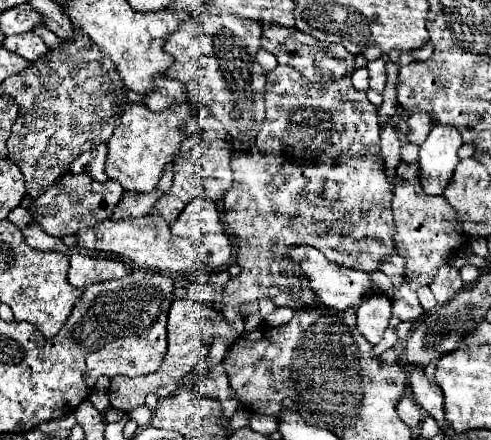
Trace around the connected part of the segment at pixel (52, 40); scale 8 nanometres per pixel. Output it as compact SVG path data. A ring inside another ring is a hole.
M39 25L39 27L35 27L33 31L35 31L35 33L37 33L37 35L39 35L39 37L41 37L45 43L47 43L47 47L49 47L49 49L59 47L59 43L61 43L61 41L59 41L59 37L57 37L55 33L51 33L51 31L49 31L45 25L43 25L43 27Z

